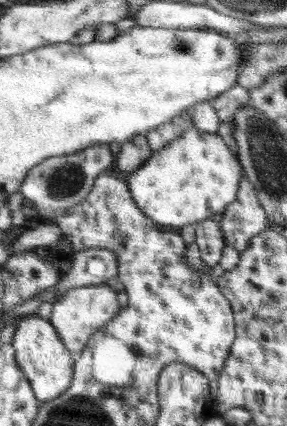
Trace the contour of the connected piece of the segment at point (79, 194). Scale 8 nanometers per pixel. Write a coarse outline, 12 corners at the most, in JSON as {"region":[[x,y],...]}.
{"region":[[108,144],[50,157],[20,194],[54,220],[112,166]]}

